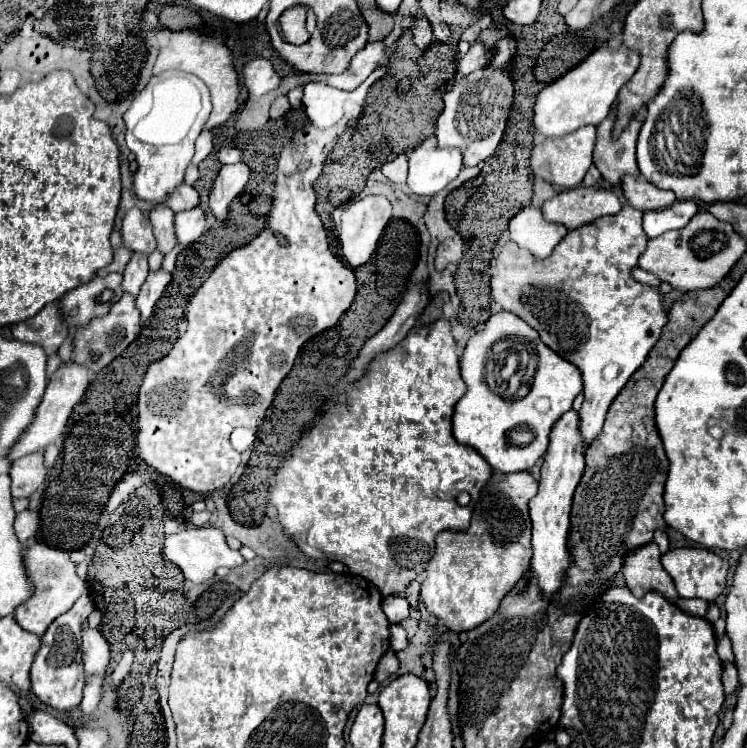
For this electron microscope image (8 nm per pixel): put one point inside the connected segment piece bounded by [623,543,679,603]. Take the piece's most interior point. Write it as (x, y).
(643, 571)

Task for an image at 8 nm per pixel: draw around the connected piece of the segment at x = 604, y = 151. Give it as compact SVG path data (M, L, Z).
M611 111L611 115L603 119L603 123L599 123L597 127L593 163L609 183L619 185L623 175L639 175L635 159L635 143L643 123L643 115L641 113L633 115L631 123L623 129L623 133L613 137L611 131L615 125L615 117L617 113Z

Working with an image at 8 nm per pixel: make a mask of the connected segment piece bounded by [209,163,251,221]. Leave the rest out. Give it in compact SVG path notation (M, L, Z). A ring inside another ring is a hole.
M235 163L235 165L223 165L211 195L209 195L209 207L213 211L213 215L217 217L217 221L225 221L227 211L229 211L229 203L243 191L245 183L249 181L249 167L245 163Z

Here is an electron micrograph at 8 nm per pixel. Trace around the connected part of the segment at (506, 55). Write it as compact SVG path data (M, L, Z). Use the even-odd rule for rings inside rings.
M511 37L501 39L501 41L495 45L495 55L493 55L493 59L491 59L491 65L493 65L493 67L499 67L499 65L511 61L513 55L515 55L515 41L513 41Z

